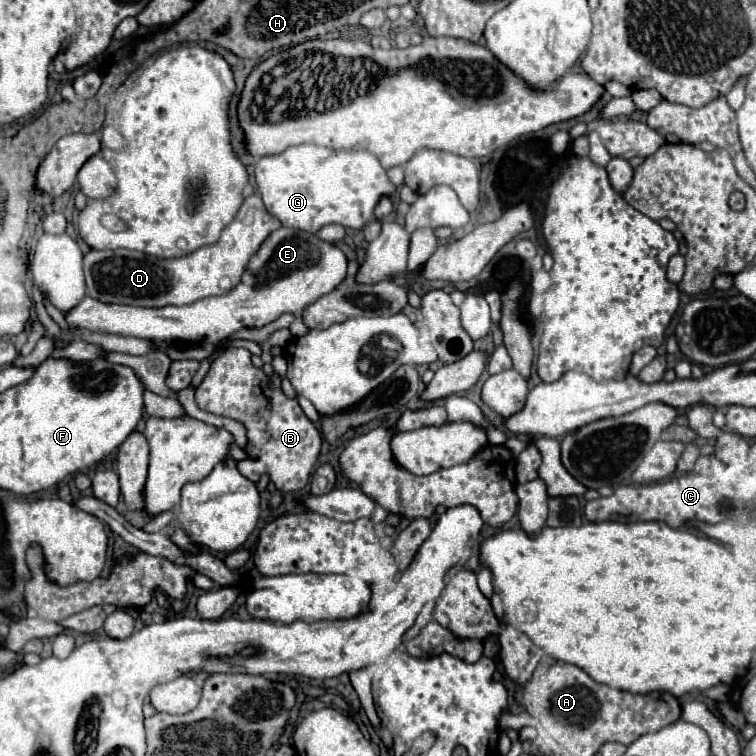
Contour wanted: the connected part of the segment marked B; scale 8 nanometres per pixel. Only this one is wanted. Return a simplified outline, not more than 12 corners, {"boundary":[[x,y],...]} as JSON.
{"boundary":[[226,348],[196,404],[242,422],[242,476],[302,490],[322,436],[296,400]]}

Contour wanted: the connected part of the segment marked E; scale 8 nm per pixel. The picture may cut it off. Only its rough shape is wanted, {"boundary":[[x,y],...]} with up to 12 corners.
{"boundary":[[278,228],[228,294],[140,308],[84,300],[68,330],[222,342],[328,294],[344,252]]}

